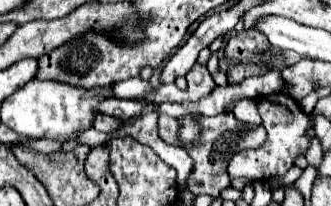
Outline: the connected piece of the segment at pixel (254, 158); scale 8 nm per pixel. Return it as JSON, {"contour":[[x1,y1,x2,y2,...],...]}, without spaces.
{"contour":[[263,94,257,98,257,108,267,126,267,140,263,146,255,150,236,152,229,161,227,172,231,178,251,178,251,180,269,180,283,176,291,166,293,158,299,152,305,152,309,140,305,138,307,128,311,126,311,118,301,112,299,104,287,94]]}

